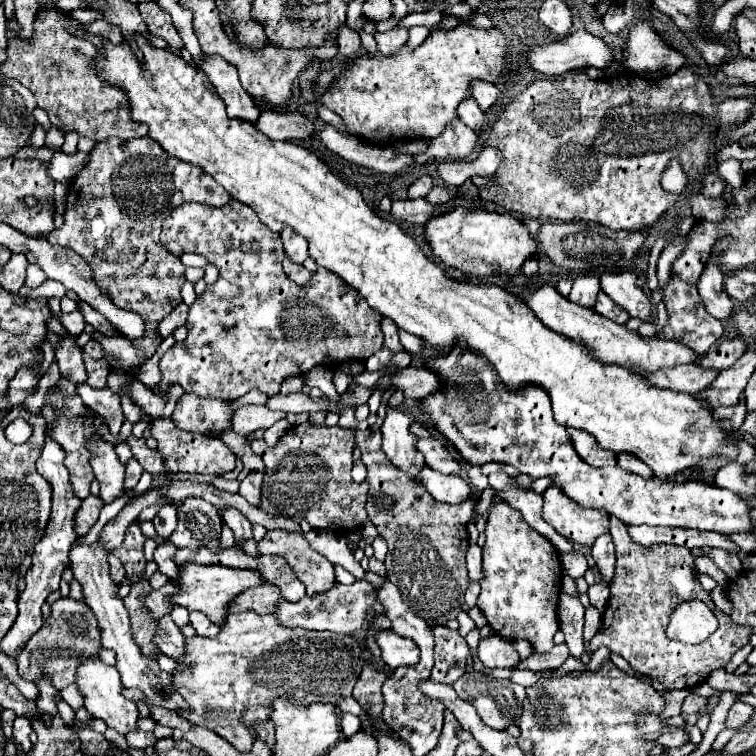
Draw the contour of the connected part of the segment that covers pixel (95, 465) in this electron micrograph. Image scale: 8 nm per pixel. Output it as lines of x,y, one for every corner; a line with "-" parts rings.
89,440
91,468
101,484
101,500
105,504
121,498
125,494
125,466
115,454
115,446
103,440

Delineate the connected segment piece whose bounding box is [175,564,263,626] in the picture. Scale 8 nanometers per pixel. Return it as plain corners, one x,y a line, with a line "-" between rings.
183,564
181,574
175,582
181,586
181,592
175,596
175,604
185,606
187,610
199,610
207,614
207,618
213,620
213,624
217,626
225,624
229,614
229,604
235,600
235,596
239,596
249,588
263,586
261,576
257,576
257,572
233,570
225,566
201,566
201,564

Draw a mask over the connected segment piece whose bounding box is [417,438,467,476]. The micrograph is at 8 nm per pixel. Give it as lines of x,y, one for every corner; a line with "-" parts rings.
419,438
417,450
423,452
425,464
431,466
437,472
463,476
465,470
467,470
467,464
463,460
453,458
453,454
449,452
449,448
441,440
437,440
437,438

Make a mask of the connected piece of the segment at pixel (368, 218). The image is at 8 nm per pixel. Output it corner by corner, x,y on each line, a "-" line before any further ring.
71,22
67,28
73,36
89,38
93,44
105,48
105,58
97,60
99,76
127,92
127,98
131,100
133,120
145,122
149,126
149,136
157,140
165,148
165,152
169,152
169,156
203,168
215,178
217,184
221,184
229,192
233,200
251,206
257,212
259,220
273,232
281,232
283,226
289,224
297,234
307,238
309,256
317,260
319,266
329,268
339,278
343,278
369,302
371,308
375,308
383,316
393,318
401,330
407,330
427,340
439,350
449,350
465,340
467,348
481,354
511,392
517,392
525,386
543,388
551,398
557,424
573,426
593,434
601,448
635,454
661,480
673,480
675,474
687,468
697,468
701,464
699,458
737,454
735,442
725,444
725,438
729,434
725,434
719,424
713,422
711,410
701,408
701,404
693,396
651,386
645,378
621,366
601,364
573,340
561,334
557,336
557,332
545,328
523,302
519,302
511,292
505,292
499,286
449,278
445,270
427,254
425,246
421,246
395,222
385,220
383,216
373,212
361,198
361,192
337,178
313,152
287,140
271,140
265,134
257,132
257,128
253,128
253,124
245,120
227,118
223,100
215,92
211,92
209,82
205,80
205,76
201,76
201,70
185,62
179,54
147,46
147,42
137,36
137,44
143,50
145,60
145,64
141,66
129,44
113,46
101,42
99,36
83,32
77,22

